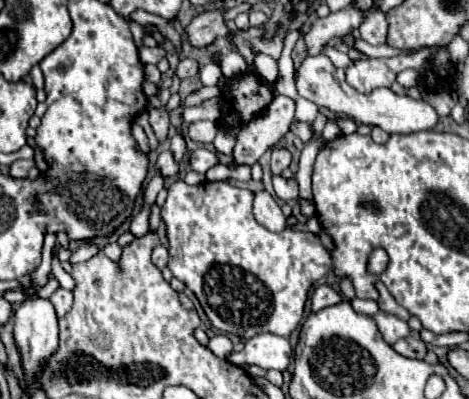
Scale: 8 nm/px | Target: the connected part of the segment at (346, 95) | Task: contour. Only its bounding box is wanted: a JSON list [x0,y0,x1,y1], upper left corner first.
[297,54,439,134]

